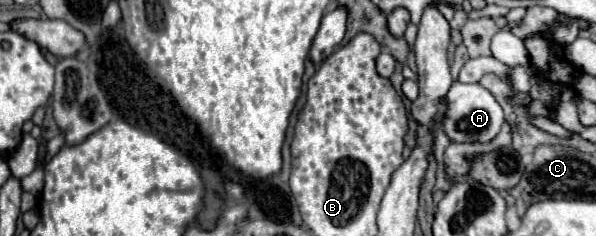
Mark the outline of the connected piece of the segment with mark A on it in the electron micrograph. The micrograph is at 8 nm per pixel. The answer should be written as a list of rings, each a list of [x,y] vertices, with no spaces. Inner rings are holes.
[[[456,81],[450,91],[444,95],[446,103],[446,117],[442,121],[442,131],[448,135],[450,143],[474,143],[474,141],[492,141],[502,125],[504,125],[504,113],[496,99],[480,85],[464,85]]]

